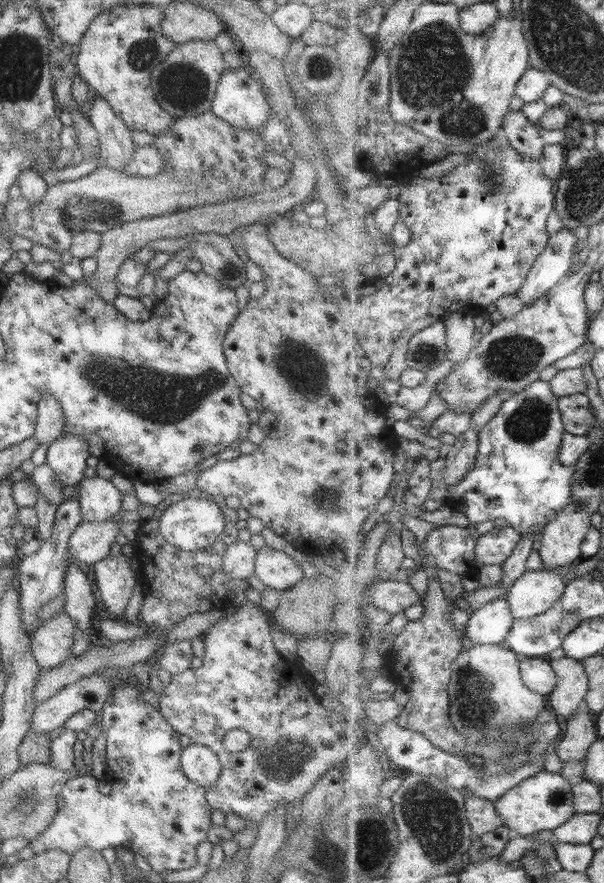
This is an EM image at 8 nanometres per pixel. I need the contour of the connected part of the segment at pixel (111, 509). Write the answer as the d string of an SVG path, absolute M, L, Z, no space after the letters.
M97 475L84 477L78 489L76 500L83 522L106 522L113 514L121 512L121 494L109 479Z

